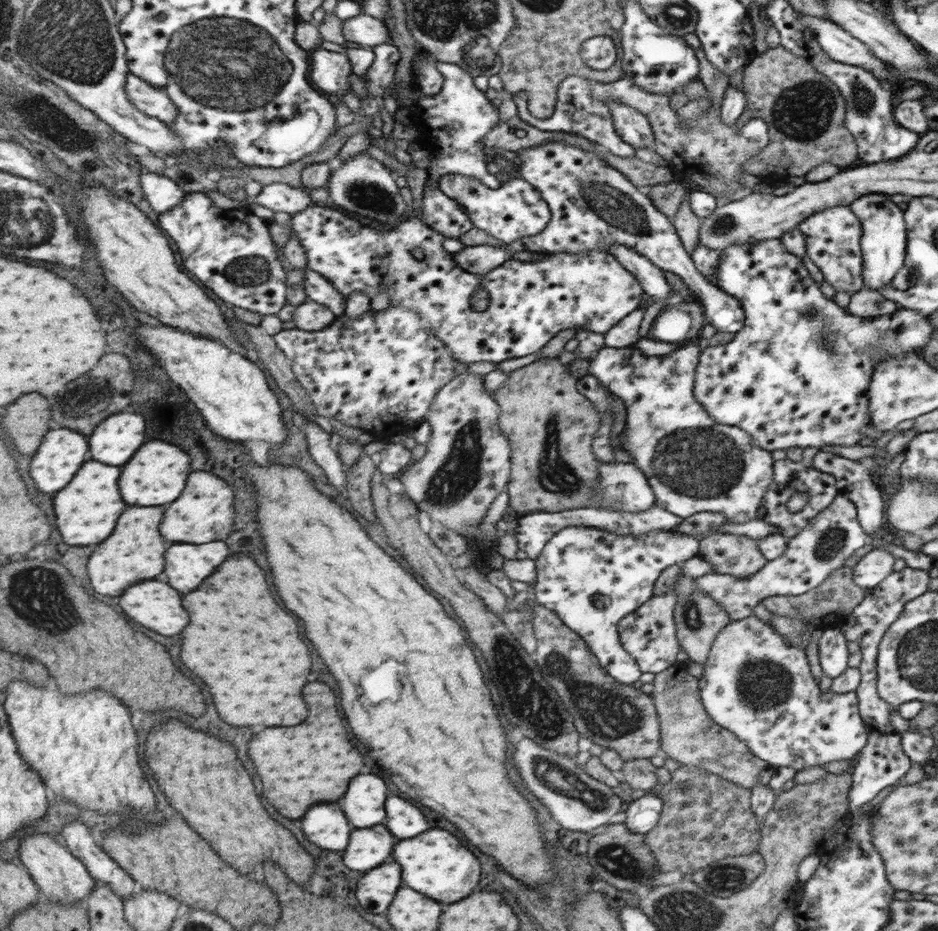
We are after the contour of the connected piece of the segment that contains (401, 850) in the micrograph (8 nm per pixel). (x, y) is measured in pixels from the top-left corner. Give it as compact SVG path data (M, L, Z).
M434 828L432 832L424 832L420 838L402 840L396 844L396 862L404 868L403 886L416 888L416 892L424 892L440 902L458 902L474 892L480 882L482 866L472 852L468 852L456 836L446 830Z

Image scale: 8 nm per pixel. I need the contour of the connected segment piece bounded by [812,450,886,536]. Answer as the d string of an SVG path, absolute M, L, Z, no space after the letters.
M820 450L812 462L812 467L822 472L835 476L838 494L849 497L859 508L859 520L862 522L864 531L869 535L878 536L883 528L886 510L886 499L883 489L872 474L873 468L868 460L851 460L840 455Z

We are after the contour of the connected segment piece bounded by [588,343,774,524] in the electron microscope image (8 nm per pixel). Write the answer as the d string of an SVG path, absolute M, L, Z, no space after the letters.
M694 343L685 345L684 347L678 347L678 349L668 354L658 356L648 356L641 349L637 349L634 346L622 348L604 346L594 358L590 359L588 374L598 378L600 383L609 389L610 393L624 402L625 409L627 410L627 419L623 430L624 441L620 449L626 450L634 458L632 463L646 475L648 484L652 487L654 496L656 496L656 504L659 507L666 509L676 516L681 516L683 519L699 514L700 512L718 512L718 514L724 514L730 522L742 524L754 520L758 516L758 510L762 506L762 498L764 498L768 486L774 480L774 474L772 474L772 462L774 460L772 460L772 456L770 456L770 452L767 449L760 448L759 445L753 443L750 433L742 428L738 428L736 425L720 424L704 408L704 405L696 400L695 374L696 367L699 364L698 356L700 356L700 348L694 346Z

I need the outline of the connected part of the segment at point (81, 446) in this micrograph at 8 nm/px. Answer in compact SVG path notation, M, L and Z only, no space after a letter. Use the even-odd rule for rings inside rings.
M64 428L64 430L52 430L47 434L44 441L44 448L40 448L40 456L36 456L34 466L32 466L32 476L36 478L38 486L44 492L60 492L66 489L66 486L78 476L78 472L82 470L82 466L92 460L91 438L86 434L72 430L72 428Z

